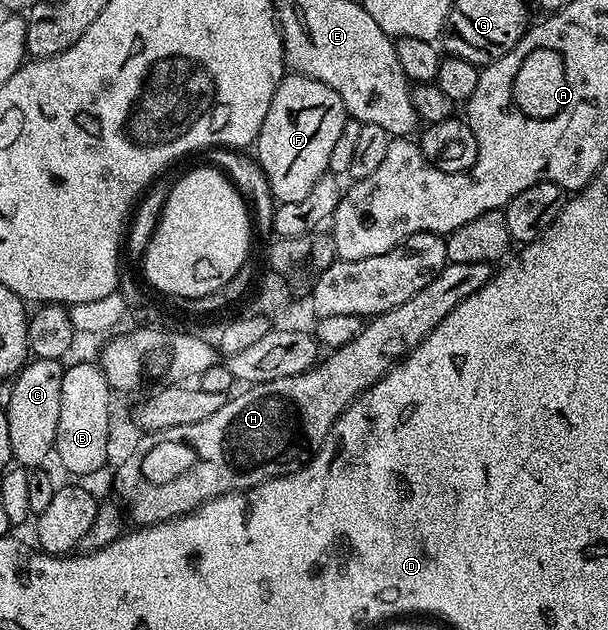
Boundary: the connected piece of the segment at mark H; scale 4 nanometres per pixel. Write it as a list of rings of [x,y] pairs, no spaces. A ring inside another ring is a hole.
[[[448,262],[447,267],[440,272],[433,280],[429,280],[429,284],[425,284],[425,288],[421,288],[421,292],[417,292],[417,296],[409,296],[409,300],[405,300],[405,304],[397,304],[397,308],[389,308],[389,312],[384,314],[376,314],[364,325],[363,331],[357,336],[357,340],[353,340],[349,344],[345,344],[345,348],[337,348],[330,351],[318,364],[306,370],[303,374],[297,376],[285,376],[281,380],[273,380],[272,382],[260,382],[258,384],[248,385],[243,388],[239,395],[228,397],[224,401],[221,408],[217,408],[217,412],[213,412],[213,416],[209,416],[206,420],[201,420],[197,424],[181,424],[177,428],[169,428],[168,430],[152,430],[142,435],[143,439],[136,444],[131,450],[131,455],[124,460],[119,466],[119,471],[115,474],[115,490],[120,494],[122,505],[125,507],[125,514],[128,519],[131,518],[136,527],[152,526],[158,522],[164,522],[170,518],[181,518],[190,510],[197,509],[198,506],[208,502],[211,498],[216,498],[222,494],[234,494],[236,490],[248,490],[254,486],[259,486],[262,482],[267,482],[271,478],[280,478],[283,474],[292,474],[300,470],[302,466],[313,460],[315,453],[321,448],[321,444],[325,444],[325,436],[329,436],[329,432],[333,428],[333,424],[341,415],[346,406],[351,405],[363,391],[367,390],[373,384],[377,384],[383,377],[391,371],[391,367],[399,361],[400,358],[407,357],[411,351],[419,347],[425,340],[425,336],[429,336],[429,332],[433,332],[433,328],[437,324],[441,324],[441,320],[445,320],[445,316],[449,316],[449,312],[453,312],[453,308],[457,308],[457,304],[461,304],[461,300],[465,300],[469,296],[473,296],[473,292],[477,292],[477,288],[481,288],[491,279],[493,273],[492,263],[485,264],[457,264],[456,262]]]

